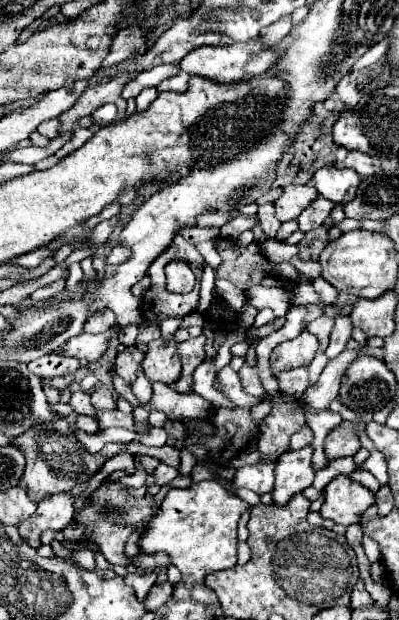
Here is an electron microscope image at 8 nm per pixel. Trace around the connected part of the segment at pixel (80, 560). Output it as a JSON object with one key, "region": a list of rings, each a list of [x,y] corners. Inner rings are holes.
{"region":[[[71,548],[71,558],[73,562],[77,562],[79,566],[83,566],[85,570],[93,570],[95,568],[95,558],[93,558],[93,550],[89,548]]]}

